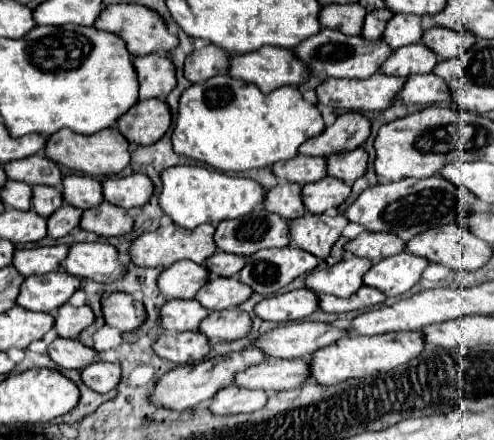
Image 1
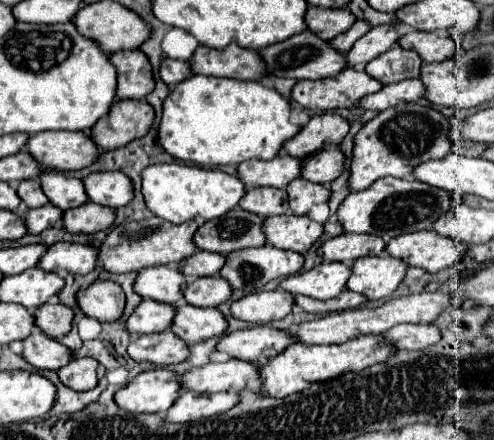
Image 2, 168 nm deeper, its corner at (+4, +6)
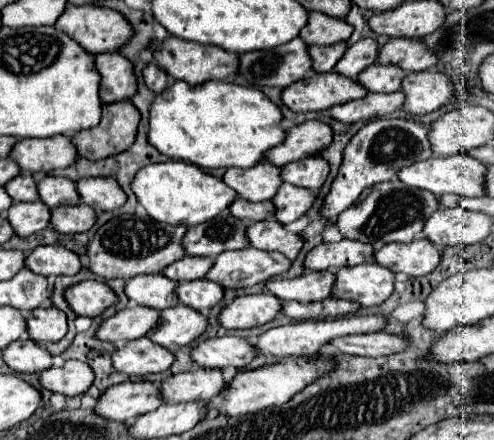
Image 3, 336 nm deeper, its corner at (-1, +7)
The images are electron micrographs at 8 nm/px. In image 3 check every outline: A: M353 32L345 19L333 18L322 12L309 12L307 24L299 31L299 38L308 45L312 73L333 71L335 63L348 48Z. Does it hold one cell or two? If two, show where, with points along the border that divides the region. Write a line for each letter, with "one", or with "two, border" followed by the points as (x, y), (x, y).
A: two, border (347, 41), (339, 41), (330, 45), (311, 44), (308, 46)

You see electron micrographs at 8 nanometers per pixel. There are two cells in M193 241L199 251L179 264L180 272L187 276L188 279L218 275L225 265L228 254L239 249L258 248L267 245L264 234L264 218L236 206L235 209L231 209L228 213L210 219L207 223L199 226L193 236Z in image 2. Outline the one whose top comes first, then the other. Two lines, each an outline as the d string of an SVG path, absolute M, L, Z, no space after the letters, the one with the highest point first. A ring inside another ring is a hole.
M236 206L199 226L193 241L199 250L220 253L221 256L228 256L239 249L262 247L267 245L264 218Z
M199 250L185 261L182 261L178 268L188 279L193 279L220 274L225 262L226 256L221 256L220 253Z

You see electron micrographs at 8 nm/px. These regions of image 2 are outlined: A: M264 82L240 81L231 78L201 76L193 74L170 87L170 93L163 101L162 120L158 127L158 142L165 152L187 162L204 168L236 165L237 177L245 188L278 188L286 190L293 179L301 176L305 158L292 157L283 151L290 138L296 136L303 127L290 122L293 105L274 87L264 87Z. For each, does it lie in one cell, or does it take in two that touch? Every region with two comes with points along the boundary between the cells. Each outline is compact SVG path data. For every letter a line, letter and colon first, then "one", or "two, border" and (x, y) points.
A: two, border (282, 151), (270, 159), (252, 158), (244, 160), (237, 166)

